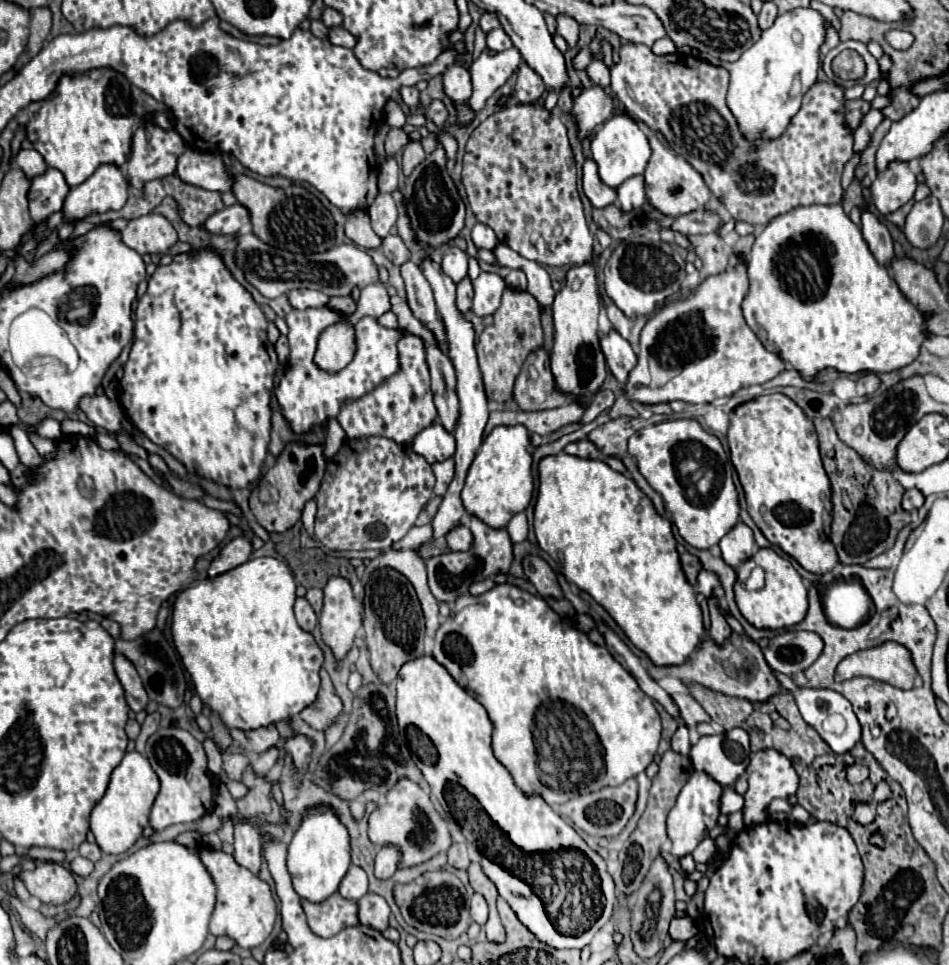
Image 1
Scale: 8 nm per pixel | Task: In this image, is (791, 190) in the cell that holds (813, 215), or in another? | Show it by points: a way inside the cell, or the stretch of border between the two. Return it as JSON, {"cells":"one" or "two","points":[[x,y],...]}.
{"cells":"two","points":[[760,228],[766,227],[774,218],[787,214],[798,206],[842,203]]}

